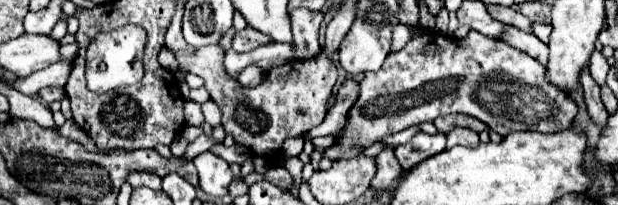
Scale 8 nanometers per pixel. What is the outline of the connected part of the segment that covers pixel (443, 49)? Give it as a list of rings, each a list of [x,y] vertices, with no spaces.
[[[424,31],[398,53],[390,53],[382,69],[374,73],[366,73],[360,83],[360,91],[362,93],[354,109],[350,109],[346,135],[340,137],[336,145],[326,149],[328,157],[332,159],[354,157],[356,151],[364,151],[368,145],[382,139],[384,135],[398,133],[402,129],[420,125],[424,121],[434,121],[436,117],[448,113],[462,113],[480,119],[502,137],[506,137],[512,131],[558,133],[562,129],[570,129],[578,115],[576,101],[546,79],[544,65],[540,65],[536,59],[532,59],[520,49],[510,47],[504,41],[490,41],[490,37],[482,37],[482,33],[474,33],[474,31],[470,31],[468,37],[454,39],[454,41],[444,33]]]

